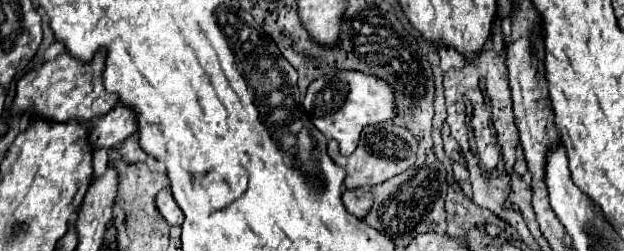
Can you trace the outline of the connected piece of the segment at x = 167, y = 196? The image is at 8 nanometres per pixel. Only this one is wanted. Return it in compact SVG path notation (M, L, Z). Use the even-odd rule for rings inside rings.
M166 189L166 191L160 191L158 197L156 197L156 207L160 211L160 215L166 219L168 225L182 225L184 221L184 215L180 211L180 207L176 205L172 193Z

